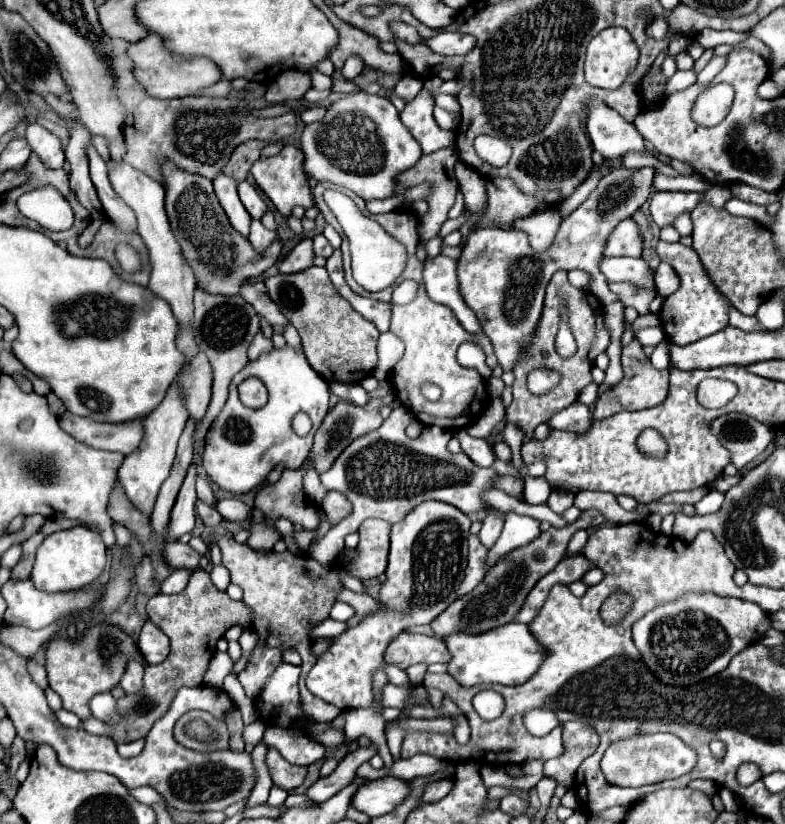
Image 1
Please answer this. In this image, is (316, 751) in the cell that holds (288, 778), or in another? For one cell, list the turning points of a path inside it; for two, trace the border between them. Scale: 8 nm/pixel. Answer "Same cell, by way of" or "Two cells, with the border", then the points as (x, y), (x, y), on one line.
Two cells, with the border (268, 749), (274, 749), (274, 751), (277, 751), (285, 760), (287, 760), (287, 762), (290, 762), (291, 764), (308, 767)

